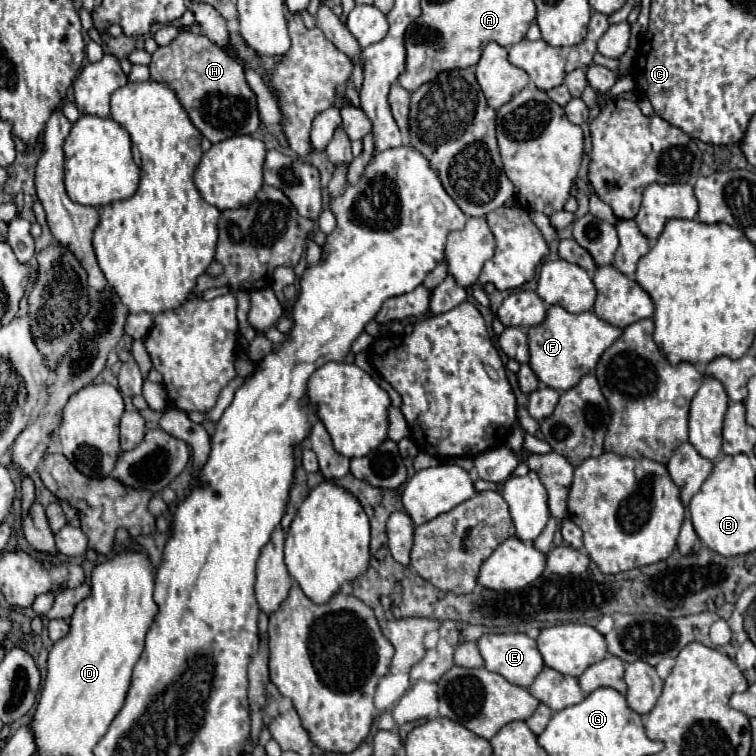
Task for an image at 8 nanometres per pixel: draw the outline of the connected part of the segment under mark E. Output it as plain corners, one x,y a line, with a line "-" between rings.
486,633
478,639
478,649
486,661
486,669
502,675
506,681
520,687
528,687
544,667
536,641
524,633

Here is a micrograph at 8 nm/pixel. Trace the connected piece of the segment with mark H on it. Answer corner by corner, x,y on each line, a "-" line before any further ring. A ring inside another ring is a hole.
182,31
170,45
158,47
152,53
150,79
168,85
176,93
192,125
210,143
220,143
234,135
252,135
260,127
256,97
246,85
242,65
200,33

